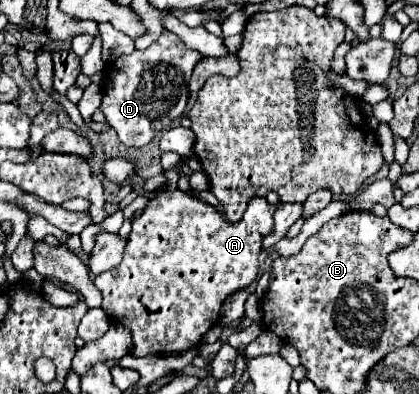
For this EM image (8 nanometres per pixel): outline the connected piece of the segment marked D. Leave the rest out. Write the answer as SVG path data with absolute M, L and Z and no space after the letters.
M163 31L161 37L147 49L135 49L129 55L115 59L105 71L101 111L107 123L117 131L127 147L143 147L157 133L183 115L189 97L189 77L195 63L201 59L199 51L189 49L175 33Z

